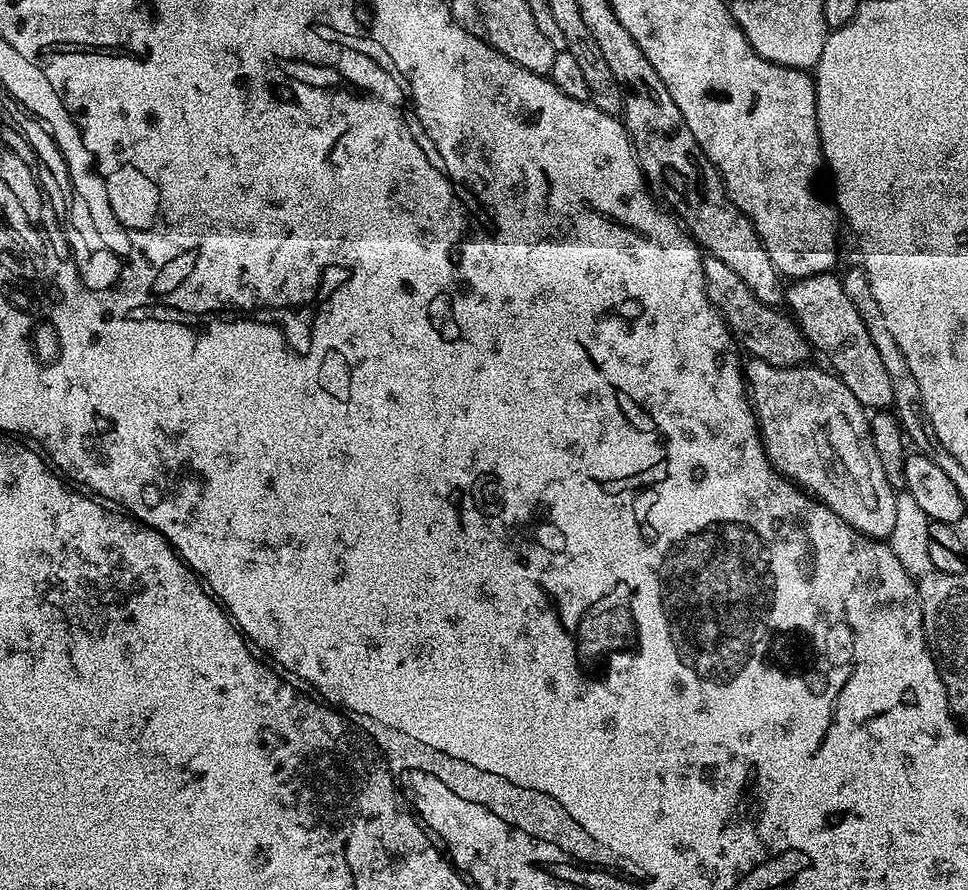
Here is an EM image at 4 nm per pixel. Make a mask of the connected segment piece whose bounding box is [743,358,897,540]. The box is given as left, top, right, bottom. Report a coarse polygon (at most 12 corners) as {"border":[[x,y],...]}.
{"border":[[743,365],[764,452],[854,531],[897,492],[869,413],[823,367]]}

